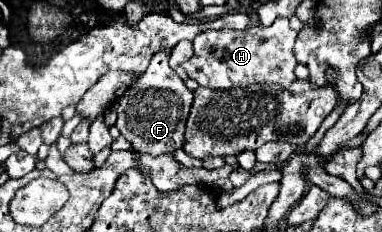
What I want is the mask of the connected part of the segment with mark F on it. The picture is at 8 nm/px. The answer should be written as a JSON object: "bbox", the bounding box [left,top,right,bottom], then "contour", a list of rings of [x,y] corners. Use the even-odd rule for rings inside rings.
{"bbox":[114,50,192,156],"contour":[[[160,50],[152,56],[148,70],[114,102],[118,112],[116,128],[132,144],[134,152],[160,156],[172,154],[186,144],[184,130],[192,106],[192,92],[184,86],[182,78],[168,66],[172,50]]]}

